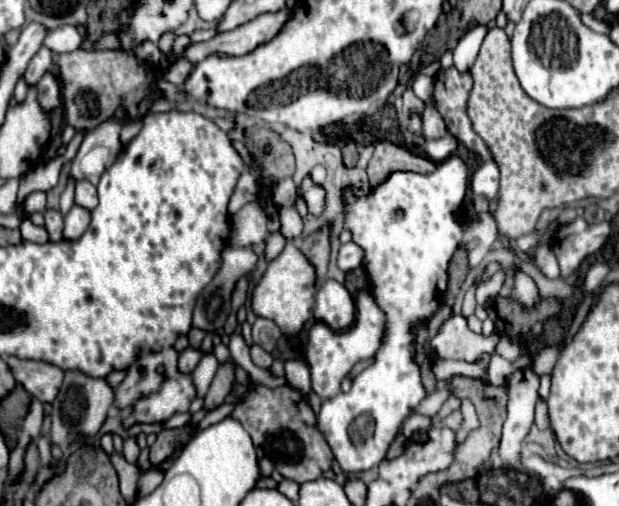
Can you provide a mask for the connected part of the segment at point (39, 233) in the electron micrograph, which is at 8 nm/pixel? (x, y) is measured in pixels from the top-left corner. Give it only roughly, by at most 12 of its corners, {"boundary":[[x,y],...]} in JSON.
{"boundary":[[21,219],[19,231],[25,241],[47,243],[47,230]]}

